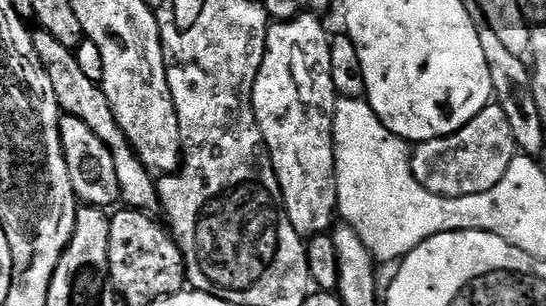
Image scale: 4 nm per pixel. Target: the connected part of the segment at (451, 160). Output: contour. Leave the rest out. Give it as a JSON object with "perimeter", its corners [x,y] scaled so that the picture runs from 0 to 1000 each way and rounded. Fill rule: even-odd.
{"perimeter":[[[908,340],[888,346],[870,386],[857,392],[842,431],[799,458],[767,464],[749,507],[751,546],[766,598],[784,627],[815,647],[872,641],[894,627],[923,585],[930,542],[951,500],[930,379]]]}

